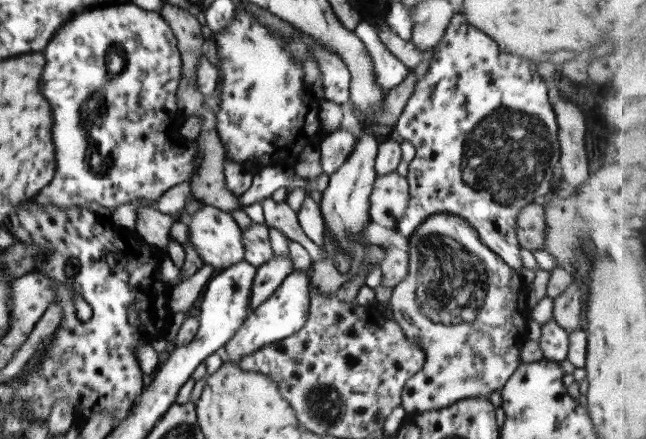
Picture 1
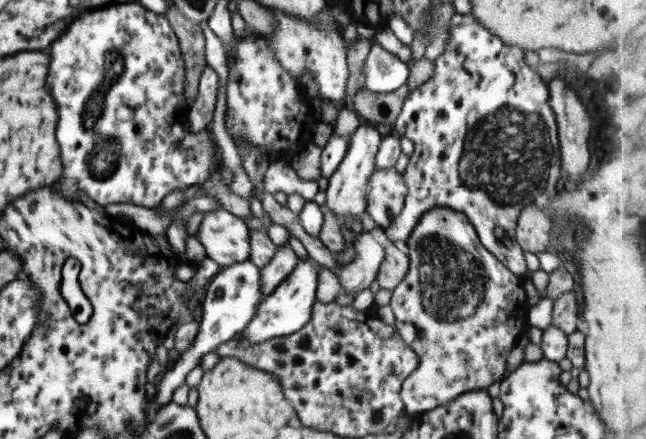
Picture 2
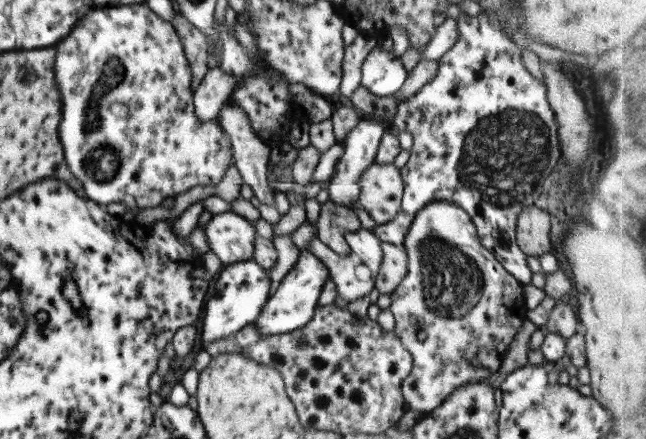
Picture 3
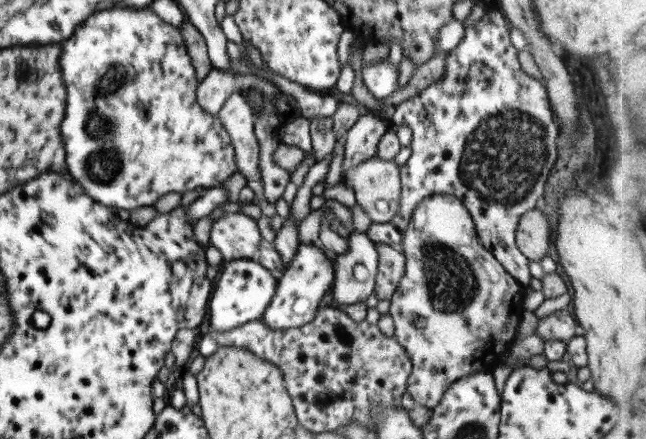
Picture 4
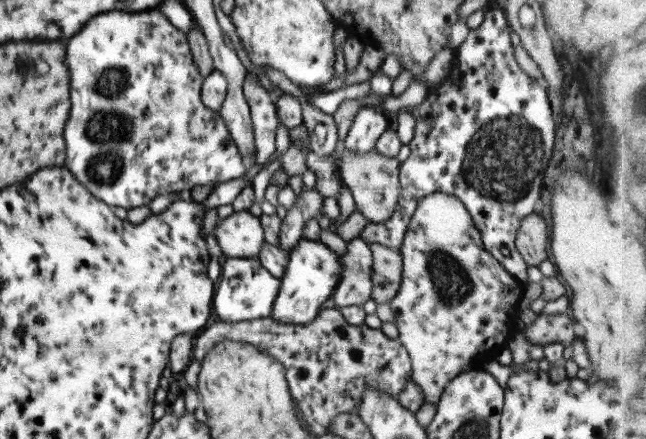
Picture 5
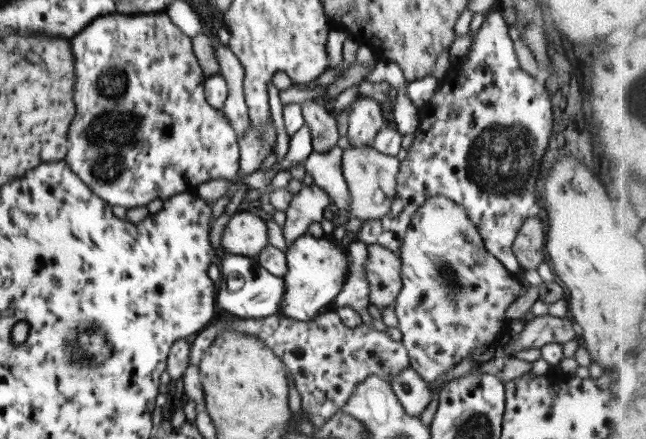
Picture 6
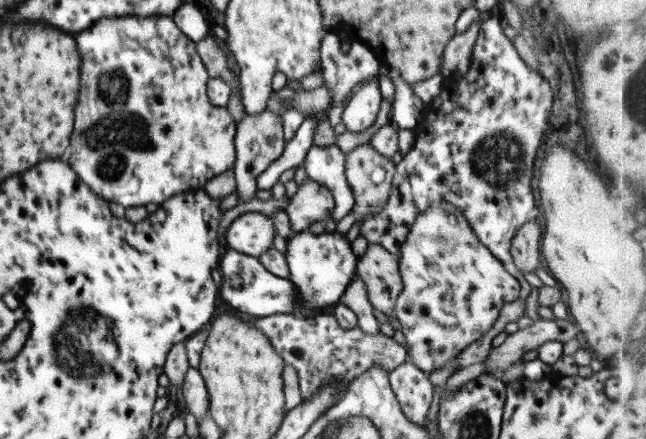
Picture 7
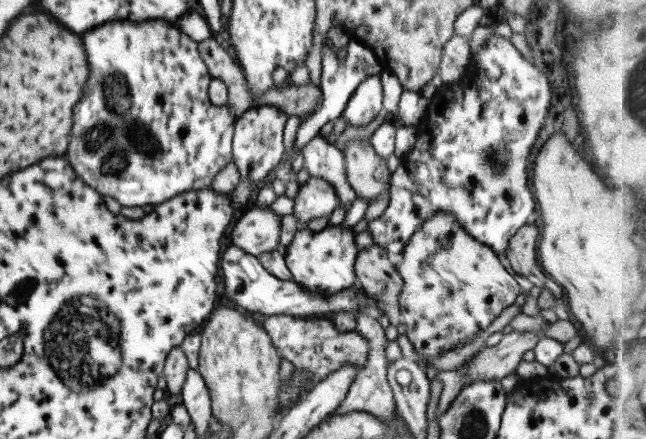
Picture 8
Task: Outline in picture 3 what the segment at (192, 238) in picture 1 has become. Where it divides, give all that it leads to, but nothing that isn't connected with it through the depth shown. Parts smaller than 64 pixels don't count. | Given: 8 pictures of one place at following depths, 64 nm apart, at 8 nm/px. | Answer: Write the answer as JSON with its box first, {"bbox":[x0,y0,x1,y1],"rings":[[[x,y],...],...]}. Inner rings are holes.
{"bbox":[203,210,256,265],"rings":[[[231,210],[211,214],[203,228],[203,236],[209,250],[219,258],[222,265],[244,261],[253,256],[253,239],[256,232],[252,222]]]}

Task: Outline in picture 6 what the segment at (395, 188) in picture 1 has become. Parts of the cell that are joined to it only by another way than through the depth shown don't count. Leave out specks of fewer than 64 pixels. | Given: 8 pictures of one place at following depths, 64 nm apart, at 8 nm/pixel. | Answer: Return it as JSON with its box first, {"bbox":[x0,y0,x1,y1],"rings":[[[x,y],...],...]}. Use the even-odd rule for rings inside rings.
{"bbox":[341,146,399,221],"rings":[[[371,146],[367,148],[342,149],[341,174],[350,194],[349,216],[363,221],[379,221],[391,208],[395,196],[395,178],[399,160],[376,152]]]}

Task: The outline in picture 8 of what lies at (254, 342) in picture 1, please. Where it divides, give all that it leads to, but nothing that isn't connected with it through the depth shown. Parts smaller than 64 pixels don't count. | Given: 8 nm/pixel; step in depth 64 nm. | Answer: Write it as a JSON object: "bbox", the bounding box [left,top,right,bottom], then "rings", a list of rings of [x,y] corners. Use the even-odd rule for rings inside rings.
{"bbox":[284,224,357,296],"rings":[[[341,224],[329,225],[320,232],[312,232],[302,227],[298,228],[286,246],[284,261],[293,282],[301,284],[313,294],[331,296],[356,284],[354,258],[357,253],[355,235],[349,227],[343,227]]]}

